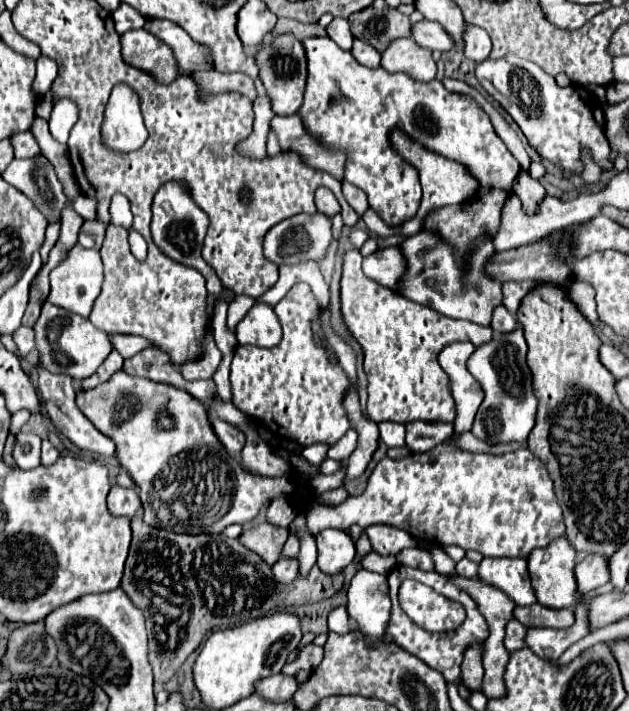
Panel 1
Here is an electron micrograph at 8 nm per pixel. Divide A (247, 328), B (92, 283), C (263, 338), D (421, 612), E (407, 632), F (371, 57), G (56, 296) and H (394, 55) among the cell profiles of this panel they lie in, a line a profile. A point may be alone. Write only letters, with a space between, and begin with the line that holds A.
A C
B G
D
E
F
H

